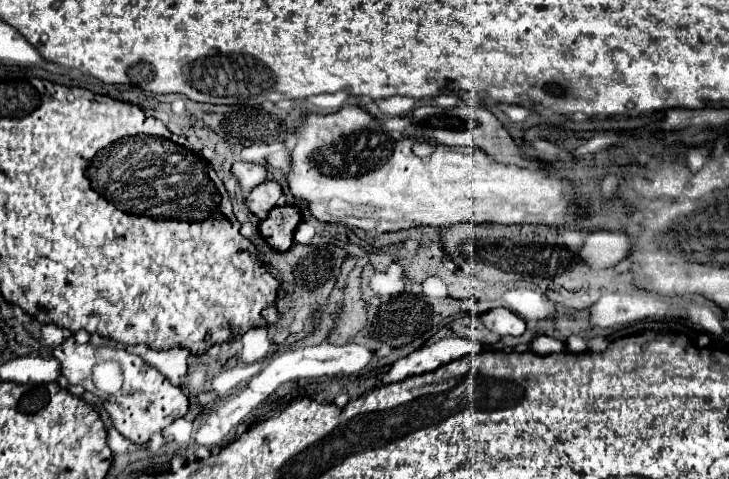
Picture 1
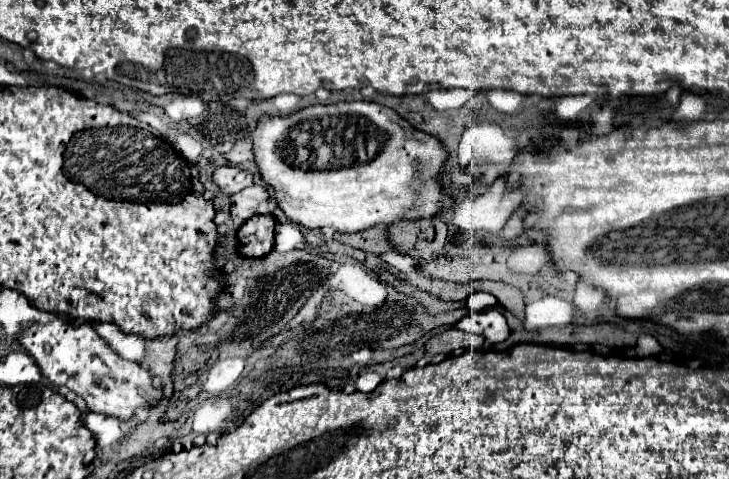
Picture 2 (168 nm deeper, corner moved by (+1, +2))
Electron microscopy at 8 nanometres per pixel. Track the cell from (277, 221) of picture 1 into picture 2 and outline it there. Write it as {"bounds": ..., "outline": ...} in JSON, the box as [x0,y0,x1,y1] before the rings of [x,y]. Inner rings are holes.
{"bounds":[237,215,275,257],"outline":[[[255,215],[245,221],[237,233],[239,251],[245,257],[263,257],[275,247],[275,217],[273,215]]]}

